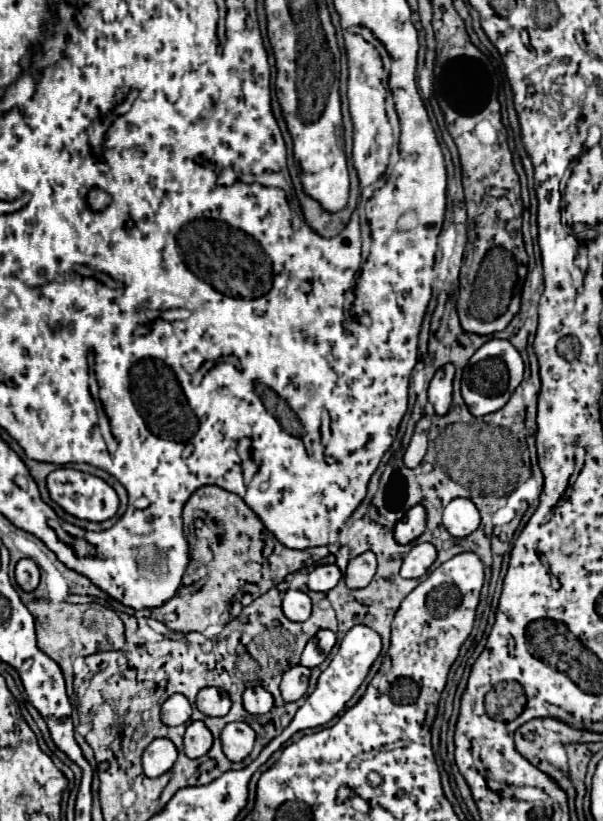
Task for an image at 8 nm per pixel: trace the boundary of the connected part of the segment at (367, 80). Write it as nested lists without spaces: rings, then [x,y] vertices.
[[[343,32],[345,36],[345,48],[347,48],[347,60],[349,60],[349,112],[353,118],[353,166],[357,170],[361,188],[369,186],[377,178],[383,176],[389,163],[389,156],[394,137],[392,128],[387,122],[385,101],[387,89],[383,85],[381,77],[387,73],[383,68],[379,52],[373,50],[369,42],[365,42],[361,36]]]

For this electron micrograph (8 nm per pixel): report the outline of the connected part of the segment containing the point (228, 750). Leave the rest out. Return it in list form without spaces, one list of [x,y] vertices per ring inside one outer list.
[[[229,722],[221,732],[223,752],[231,762],[241,762],[253,750],[255,732],[247,722]]]

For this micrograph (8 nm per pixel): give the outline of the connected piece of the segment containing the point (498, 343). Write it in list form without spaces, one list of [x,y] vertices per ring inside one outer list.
[[[489,340],[471,356],[467,368],[463,370],[461,394],[473,416],[485,416],[501,410],[515,392],[515,388],[521,384],[521,380],[523,380],[523,360],[519,352],[513,348],[513,344],[507,340]]]

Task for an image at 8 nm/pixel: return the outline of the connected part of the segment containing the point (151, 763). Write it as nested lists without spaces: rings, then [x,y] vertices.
[[[167,738],[153,740],[143,752],[143,772],[147,778],[157,778],[171,770],[177,760],[177,748]]]

